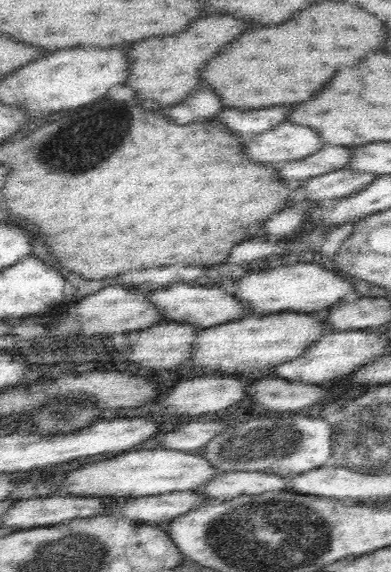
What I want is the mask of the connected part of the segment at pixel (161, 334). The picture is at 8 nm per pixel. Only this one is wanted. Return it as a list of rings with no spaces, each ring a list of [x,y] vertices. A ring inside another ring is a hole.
[[[165,322],[144,330],[138,330],[138,334],[133,334],[132,331],[128,334],[131,352],[124,357],[130,363],[141,364],[139,368],[148,370],[148,372],[160,368],[179,368],[182,362],[186,362],[193,356],[192,344],[196,342],[196,336],[198,336],[200,330],[203,330],[203,328],[194,324]]]

